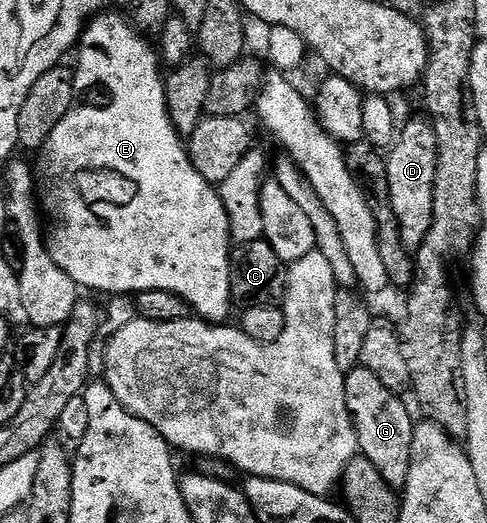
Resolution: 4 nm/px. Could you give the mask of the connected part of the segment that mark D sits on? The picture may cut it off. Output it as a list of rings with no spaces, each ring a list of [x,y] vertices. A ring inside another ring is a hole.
[[[425,117],[414,118],[407,126],[401,127],[396,141],[385,155],[388,172],[388,188],[392,191],[392,212],[396,212],[396,220],[402,232],[400,240],[404,240],[404,248],[416,252],[424,244],[434,219],[434,189],[436,188],[436,172],[438,171],[438,140],[434,125]]]

